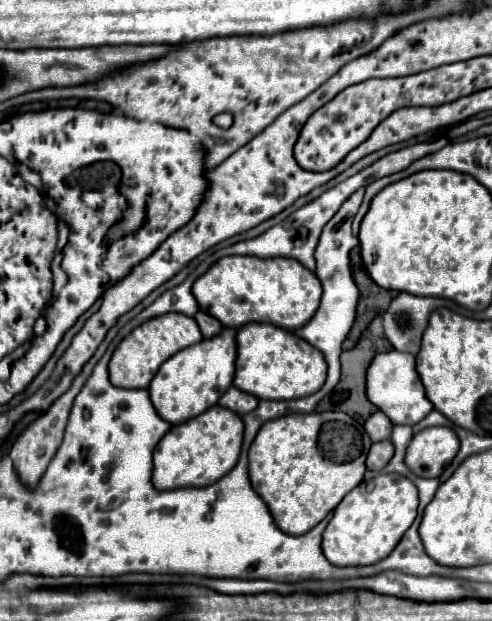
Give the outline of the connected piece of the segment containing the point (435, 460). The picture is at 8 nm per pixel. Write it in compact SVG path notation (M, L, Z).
M427 427L419 431L405 453L411 473L423 479L435 479L459 451L459 439L449 427Z

